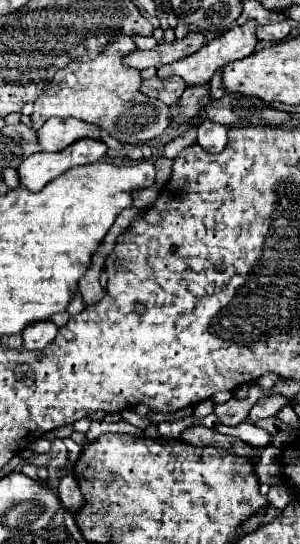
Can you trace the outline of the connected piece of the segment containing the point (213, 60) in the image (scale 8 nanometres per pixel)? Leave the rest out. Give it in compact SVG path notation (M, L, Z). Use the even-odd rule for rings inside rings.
M249 21L245 23L243 27L233 27L229 29L227 33L223 35L217 35L213 41L209 41L207 45L203 45L203 49L199 49L197 53L193 53L191 57L185 57L183 61L175 61L171 65L163 65L159 71L157 71L157 77L161 79L167 79L171 75L177 75L181 77L187 85L207 85L213 77L215 71L223 69L227 63L233 63L237 59L245 59L253 53L255 49L255 43L257 43L257 37L255 37L255 29L257 29L257 23L255 21Z

